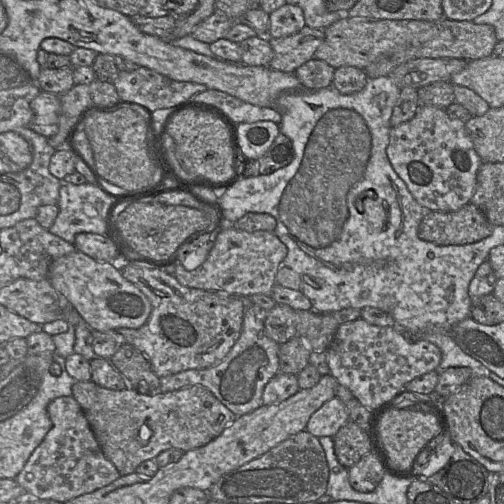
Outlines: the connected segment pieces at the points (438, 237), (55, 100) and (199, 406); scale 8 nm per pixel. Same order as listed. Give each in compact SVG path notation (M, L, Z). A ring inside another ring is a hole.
M470 202L456 211L428 211L418 236L437 245L464 245L488 237L493 229L484 213Z
M41 91L32 101L31 101L31 110L33 112L33 118L29 123L29 128L34 132L45 136L47 138L56 134L59 126L59 117L60 117L60 95L55 95L52 93L47 93Z
M91 380L75 381L72 397L83 410L102 453L120 476L135 473L142 462L154 460L165 450L178 449L184 453L202 447L218 437L237 418L210 390L201 385L143 395L131 387L110 390ZM143 423L152 430L146 444L140 442L139 431Z

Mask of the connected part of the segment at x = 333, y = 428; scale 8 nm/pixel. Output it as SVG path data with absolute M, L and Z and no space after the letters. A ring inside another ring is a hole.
M335 396L311 415L305 431L317 438L333 438L349 420L345 404Z

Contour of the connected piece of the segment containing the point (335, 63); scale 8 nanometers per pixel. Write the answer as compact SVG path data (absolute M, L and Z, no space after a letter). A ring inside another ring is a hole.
M346 15L324 30L325 39L314 54L314 58L328 63L333 68L352 66L364 69L366 66L398 48L420 44L437 34L437 22L423 20L375 20L350 18Z

